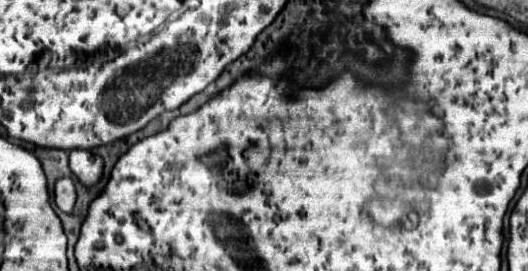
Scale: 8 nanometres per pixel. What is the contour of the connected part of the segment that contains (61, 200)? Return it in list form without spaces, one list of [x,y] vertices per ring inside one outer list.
[[[70,178],[58,180],[54,194],[56,194],[56,196],[54,196],[56,206],[58,206],[62,212],[70,214],[70,212],[74,210],[74,202],[76,202],[76,190],[74,190],[72,180],[70,180]]]

